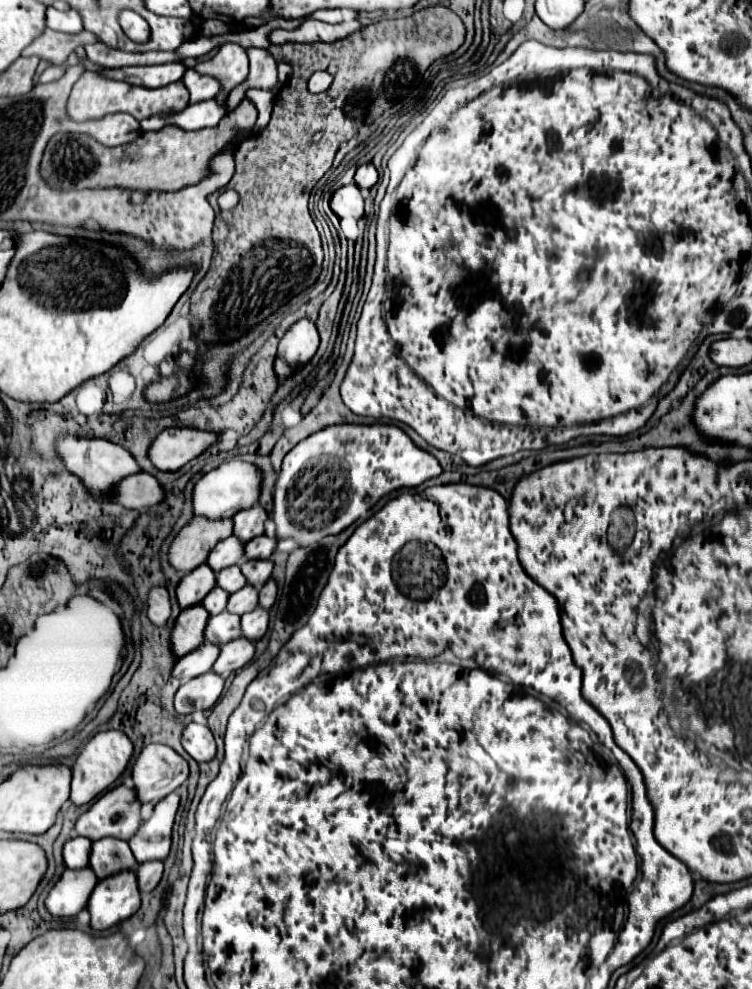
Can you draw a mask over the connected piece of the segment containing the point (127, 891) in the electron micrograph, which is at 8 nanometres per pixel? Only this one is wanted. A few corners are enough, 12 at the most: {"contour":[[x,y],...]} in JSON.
{"contour":[[135,870],[99,880],[87,904],[97,932],[131,918]]}

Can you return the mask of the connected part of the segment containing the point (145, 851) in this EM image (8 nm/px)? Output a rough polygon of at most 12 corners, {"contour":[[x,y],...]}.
{"contour":[[179,794],[155,804],[129,846],[139,864],[165,860]]}

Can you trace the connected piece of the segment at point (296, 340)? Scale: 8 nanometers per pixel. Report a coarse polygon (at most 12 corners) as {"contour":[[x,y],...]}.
{"contour":[[307,316],[279,342],[277,376],[285,378],[317,352],[319,334]]}

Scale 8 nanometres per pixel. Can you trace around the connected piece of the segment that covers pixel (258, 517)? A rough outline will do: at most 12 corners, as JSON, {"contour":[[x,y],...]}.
{"contour":[[261,506],[233,516],[233,536],[249,542],[265,532]]}

